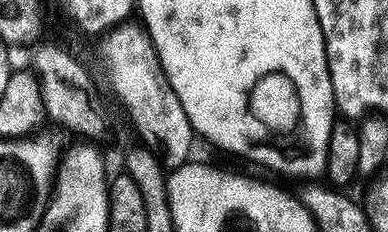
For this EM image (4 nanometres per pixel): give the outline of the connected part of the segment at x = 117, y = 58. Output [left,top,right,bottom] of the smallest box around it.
[100,21,195,168]

